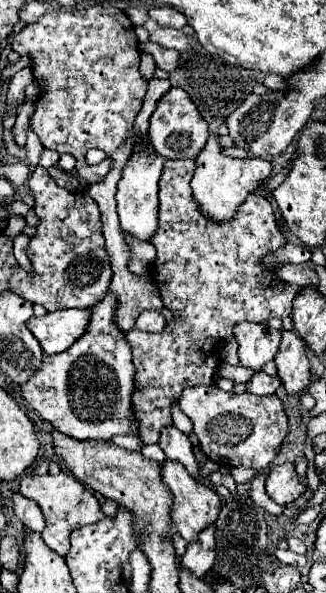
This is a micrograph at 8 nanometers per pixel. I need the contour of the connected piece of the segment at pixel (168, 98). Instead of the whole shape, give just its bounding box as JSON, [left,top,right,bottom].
[149,87,209,159]

